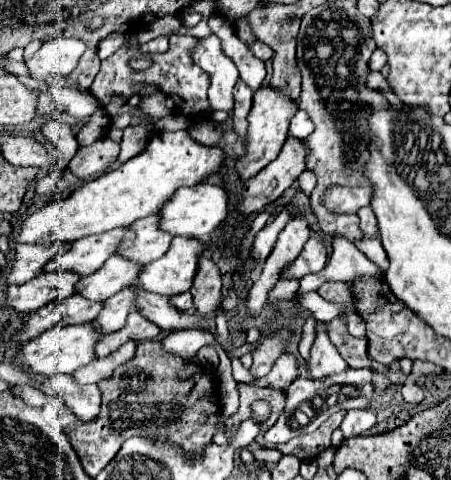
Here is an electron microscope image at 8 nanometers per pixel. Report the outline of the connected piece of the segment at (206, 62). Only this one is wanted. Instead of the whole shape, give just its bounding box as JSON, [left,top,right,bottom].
[193,36,239,114]

